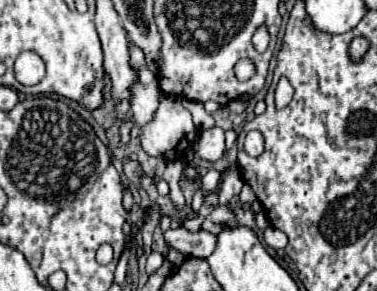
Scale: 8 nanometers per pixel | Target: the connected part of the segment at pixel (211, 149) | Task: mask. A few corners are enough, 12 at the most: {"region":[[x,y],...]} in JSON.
{"region":[[201,131],[195,153],[211,163],[225,155],[225,131]]}

